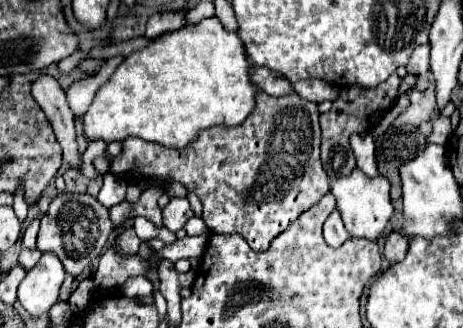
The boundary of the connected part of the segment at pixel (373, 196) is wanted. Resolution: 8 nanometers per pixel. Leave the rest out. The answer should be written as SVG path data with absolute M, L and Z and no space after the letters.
M359 168L353 170L351 176L347 178L339 178L331 184L331 192L337 198L337 210L343 216L345 228L349 232L349 236L357 236L357 238L367 238L367 240L377 240L385 226L389 224L395 208L391 204L389 198L389 182L383 176L375 176L369 178L365 176Z

